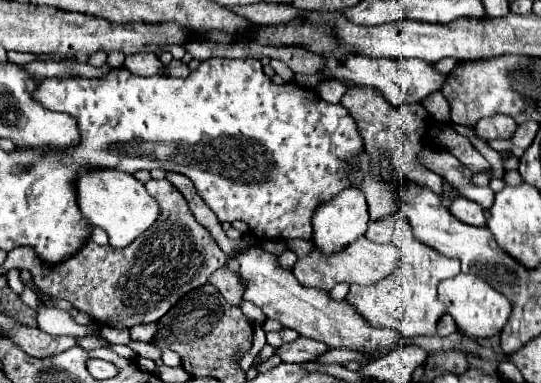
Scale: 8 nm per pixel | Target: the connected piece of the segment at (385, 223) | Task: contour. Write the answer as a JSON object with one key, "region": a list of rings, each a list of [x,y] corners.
{"region":[[[394,216],[392,218],[386,218],[386,220],[369,221],[368,230],[366,230],[366,238],[370,242],[376,242],[376,244],[386,244],[392,240],[392,232],[394,232]]]}

